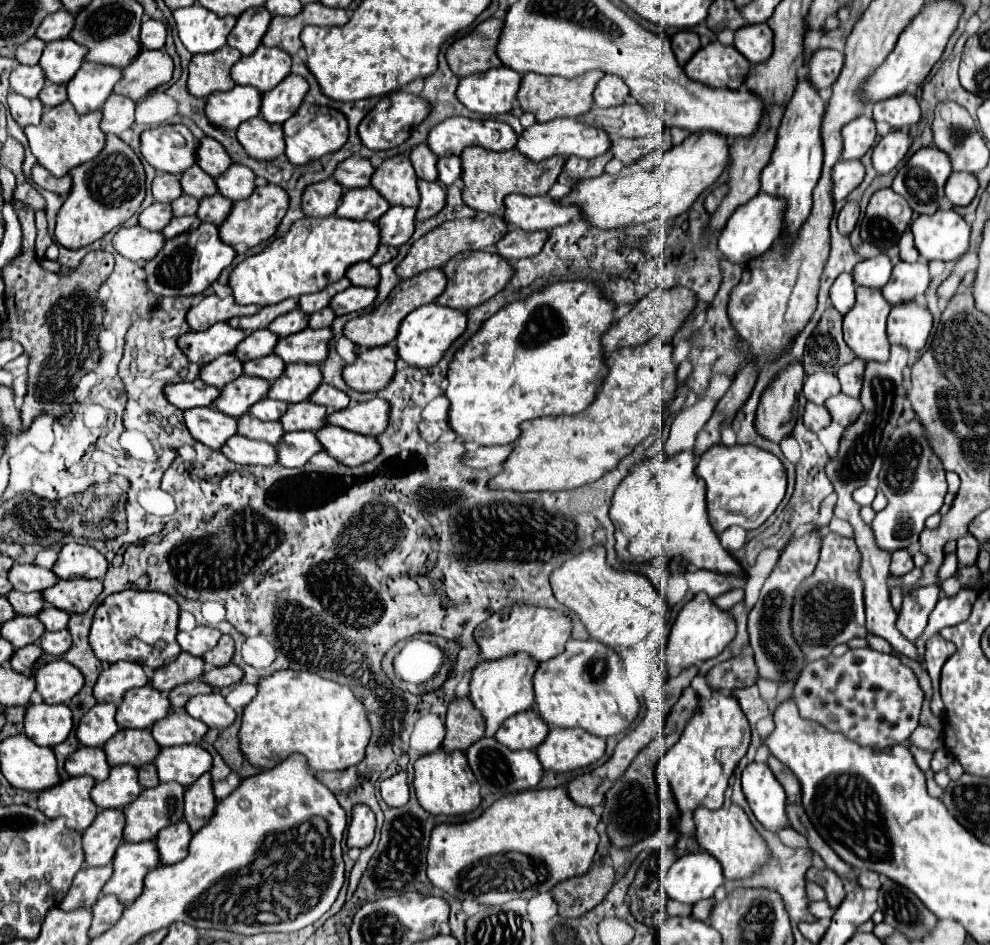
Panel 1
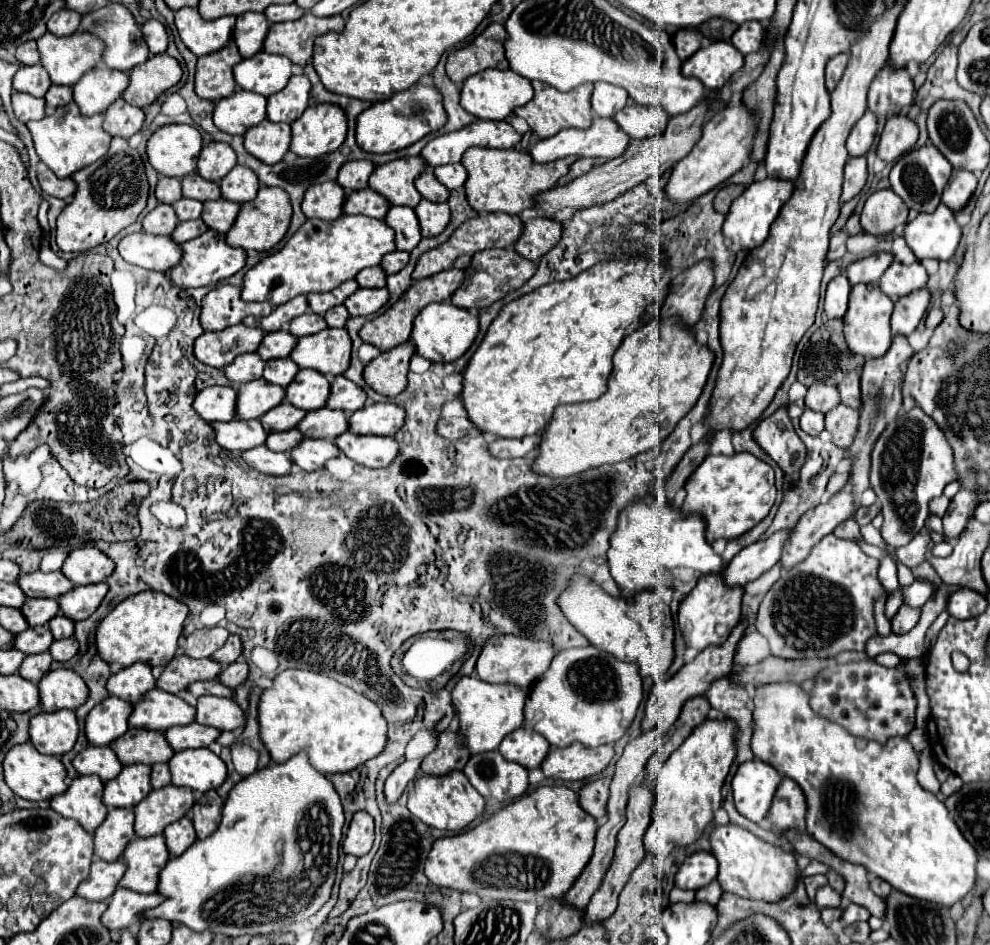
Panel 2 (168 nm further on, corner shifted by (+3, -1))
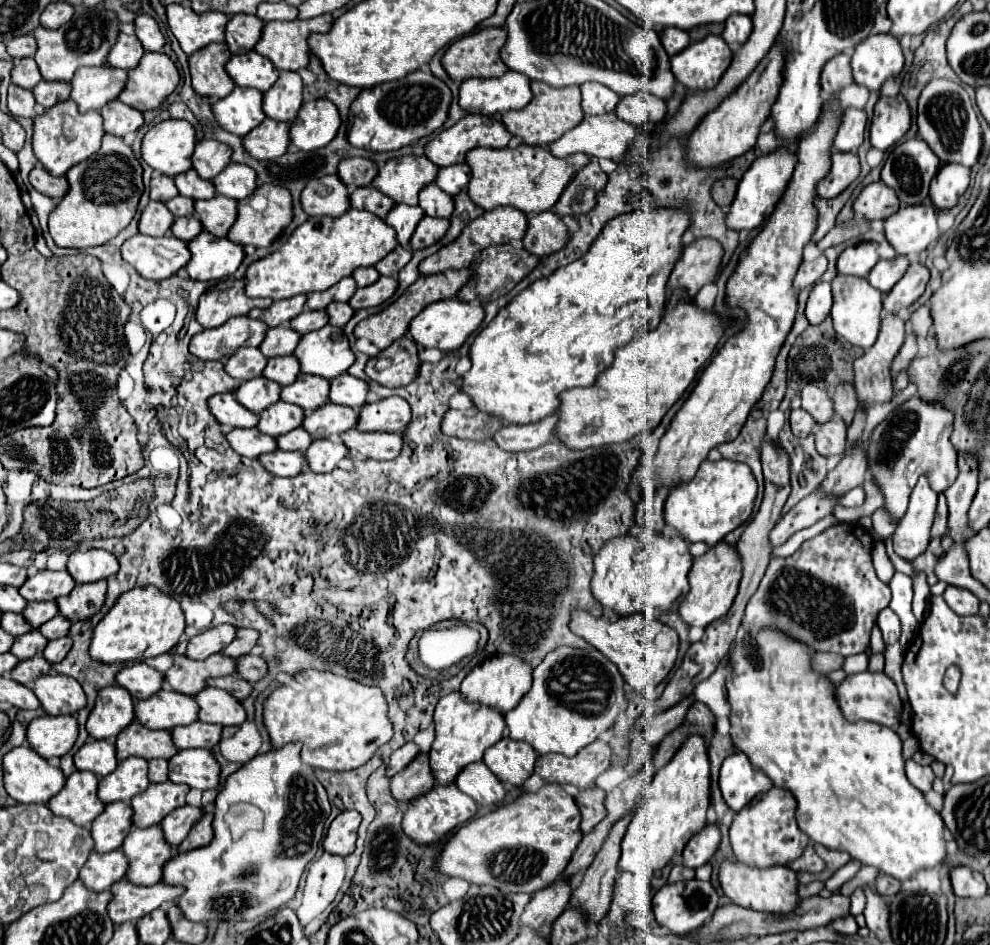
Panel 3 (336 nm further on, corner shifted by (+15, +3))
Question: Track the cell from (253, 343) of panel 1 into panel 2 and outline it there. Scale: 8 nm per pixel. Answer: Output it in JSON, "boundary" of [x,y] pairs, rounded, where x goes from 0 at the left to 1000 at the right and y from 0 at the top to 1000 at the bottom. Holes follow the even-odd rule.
{"boundary":[[[288,349],[284,351],[272,351],[266,358],[268,362],[264,362],[260,375],[266,381],[276,381],[276,379],[290,379],[296,370],[296,366],[300,364],[300,358]]]}

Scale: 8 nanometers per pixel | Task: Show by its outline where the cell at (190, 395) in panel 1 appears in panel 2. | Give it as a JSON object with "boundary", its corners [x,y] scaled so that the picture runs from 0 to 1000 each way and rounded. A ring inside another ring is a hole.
{"boundary":[[[213,408],[199,417],[195,430],[209,447],[233,447],[239,440],[237,434],[239,415],[231,408]]]}

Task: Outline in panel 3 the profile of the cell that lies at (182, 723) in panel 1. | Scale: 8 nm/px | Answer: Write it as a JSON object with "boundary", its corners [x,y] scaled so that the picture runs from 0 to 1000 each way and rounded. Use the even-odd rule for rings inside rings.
{"boundary":[[[199,762],[191,768],[175,770],[173,781],[181,794],[185,794],[185,792],[211,792],[213,794],[223,781],[223,768],[205,766]]]}

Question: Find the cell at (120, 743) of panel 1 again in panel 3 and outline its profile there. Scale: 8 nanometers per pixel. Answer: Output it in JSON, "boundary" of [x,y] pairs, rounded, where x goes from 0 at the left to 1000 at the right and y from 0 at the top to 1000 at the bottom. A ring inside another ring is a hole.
{"boundary":[[[134,762],[126,772],[122,772],[122,777],[116,783],[116,792],[120,806],[130,800],[140,800],[146,804],[171,804],[179,796],[179,789],[175,789],[175,785],[171,783],[169,772],[151,772],[138,762]]]}

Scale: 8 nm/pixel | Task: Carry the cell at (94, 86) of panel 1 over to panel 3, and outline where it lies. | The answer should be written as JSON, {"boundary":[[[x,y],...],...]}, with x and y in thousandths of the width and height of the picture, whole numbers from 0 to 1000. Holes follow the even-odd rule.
{"boundary":[[[84,70],[72,87],[72,104],[82,119],[102,116],[108,108],[116,106],[126,93],[128,76],[112,70]]]}

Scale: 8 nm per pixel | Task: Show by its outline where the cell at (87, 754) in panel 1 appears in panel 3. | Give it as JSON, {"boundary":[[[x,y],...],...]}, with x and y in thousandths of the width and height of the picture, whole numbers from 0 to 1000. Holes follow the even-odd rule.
{"boundary":[[[94,783],[86,789],[82,789],[76,800],[76,811],[78,815],[90,815],[98,819],[100,823],[112,819],[118,813],[118,802],[116,802],[116,789],[108,783]]]}

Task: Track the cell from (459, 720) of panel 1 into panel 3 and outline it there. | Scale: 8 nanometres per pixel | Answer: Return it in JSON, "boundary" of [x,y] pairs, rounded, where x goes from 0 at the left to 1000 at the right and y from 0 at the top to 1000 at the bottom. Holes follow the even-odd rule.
{"boundary":[[[423,796],[413,811],[409,811],[403,819],[395,823],[395,840],[399,840],[405,853],[409,853],[415,844],[433,838],[437,832],[439,832],[439,821],[433,811],[431,796]]]}

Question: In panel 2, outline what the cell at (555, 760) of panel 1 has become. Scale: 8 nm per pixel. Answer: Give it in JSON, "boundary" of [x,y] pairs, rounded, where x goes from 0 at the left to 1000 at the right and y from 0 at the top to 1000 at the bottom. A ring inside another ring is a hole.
{"boundary":[[[583,785],[579,789],[559,794],[553,798],[546,815],[553,823],[561,825],[591,825],[601,819],[607,819],[619,802],[619,789],[603,789],[599,794],[585,789]]]}

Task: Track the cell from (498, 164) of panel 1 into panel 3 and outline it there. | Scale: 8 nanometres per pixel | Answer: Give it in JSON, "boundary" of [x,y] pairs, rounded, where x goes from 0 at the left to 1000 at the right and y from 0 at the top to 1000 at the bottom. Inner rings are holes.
{"boundary":[[[534,152],[522,157],[478,157],[470,167],[470,174],[476,178],[472,205],[488,222],[518,218],[528,226],[538,229],[555,222],[565,212],[567,201],[575,195],[579,184],[591,176],[591,171],[595,171],[595,165],[591,163],[561,167],[553,157]]]}

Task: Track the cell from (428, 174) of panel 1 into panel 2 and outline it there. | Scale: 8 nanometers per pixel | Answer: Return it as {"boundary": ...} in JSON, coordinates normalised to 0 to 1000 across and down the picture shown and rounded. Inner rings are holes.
{"boundary":[[[437,180],[427,182],[427,184],[421,188],[419,197],[421,197],[421,201],[425,203],[425,207],[431,210],[431,212],[435,212],[435,214],[452,214],[452,210],[454,210],[454,201],[439,188]]]}

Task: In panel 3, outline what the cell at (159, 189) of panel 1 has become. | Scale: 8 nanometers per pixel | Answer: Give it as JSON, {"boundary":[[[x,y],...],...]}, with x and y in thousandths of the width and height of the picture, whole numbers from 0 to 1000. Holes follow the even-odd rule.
{"boundary":[[[155,182],[155,186],[153,186],[153,197],[151,197],[151,210],[153,210],[153,212],[169,214],[169,210],[177,210],[179,205],[181,205],[181,203],[179,203],[179,197],[177,197],[177,193],[175,193],[173,186]]]}

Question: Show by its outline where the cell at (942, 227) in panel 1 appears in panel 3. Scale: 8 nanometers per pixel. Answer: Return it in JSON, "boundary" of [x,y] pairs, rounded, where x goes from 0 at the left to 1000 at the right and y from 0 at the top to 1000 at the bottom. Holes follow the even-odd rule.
{"boundary":[[[914,218],[894,233],[894,250],[906,269],[928,269],[942,260],[951,243],[942,218]]]}

